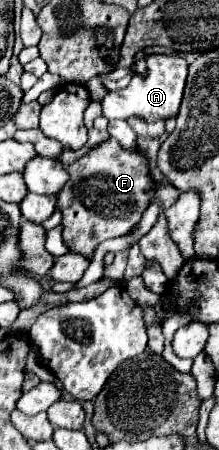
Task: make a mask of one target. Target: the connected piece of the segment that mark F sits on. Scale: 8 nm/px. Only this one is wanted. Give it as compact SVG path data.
M115 139L93 147L75 163L67 165L69 181L57 193L57 209L63 213L61 227L69 253L93 257L99 243L111 237L129 235L155 197L155 183L149 173L149 159L139 149L123 149Z

